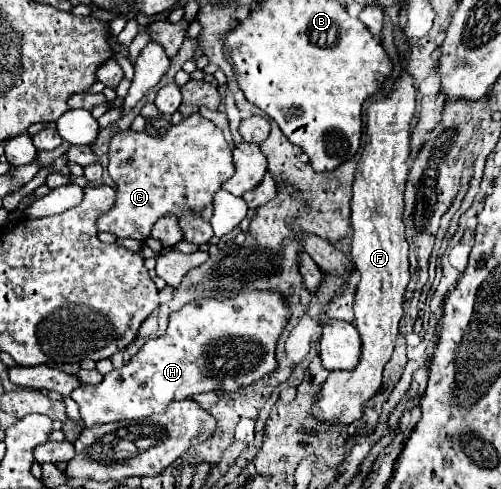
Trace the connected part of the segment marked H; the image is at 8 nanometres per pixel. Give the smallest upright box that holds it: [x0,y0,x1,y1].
[72,291,288,427]

